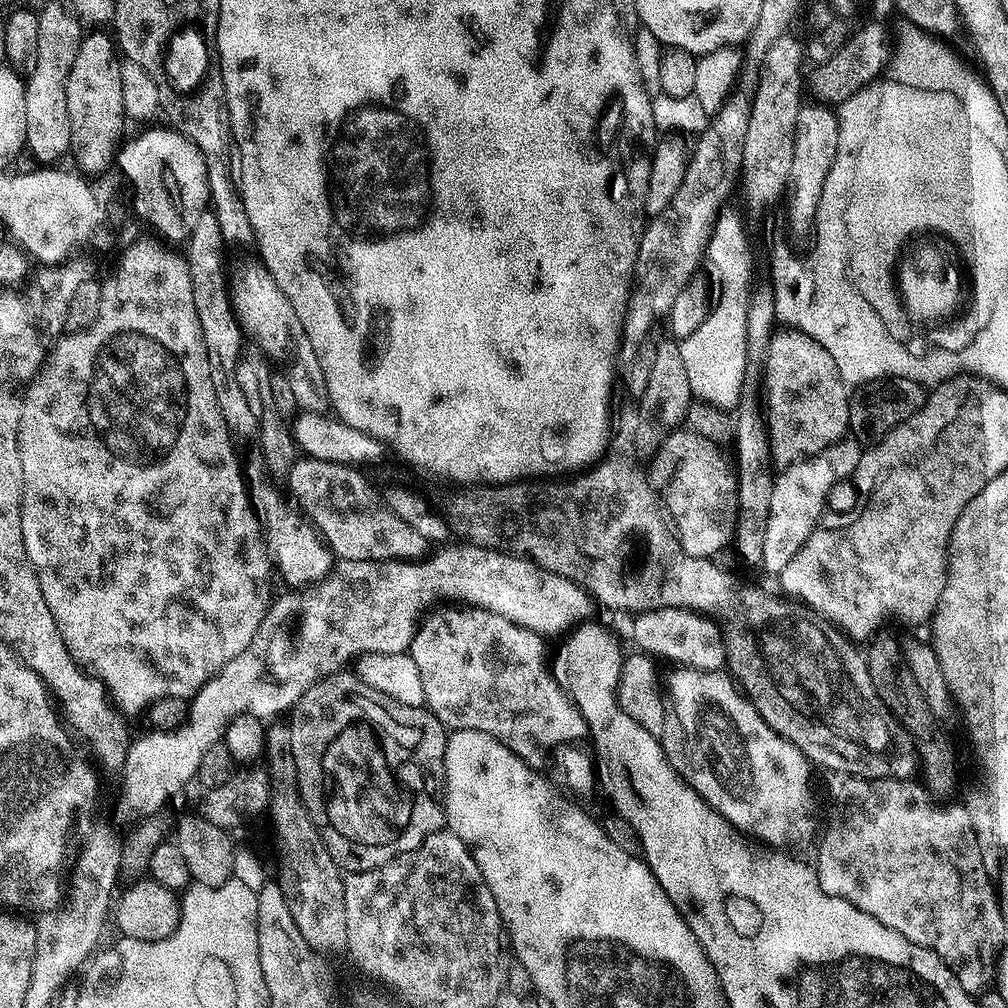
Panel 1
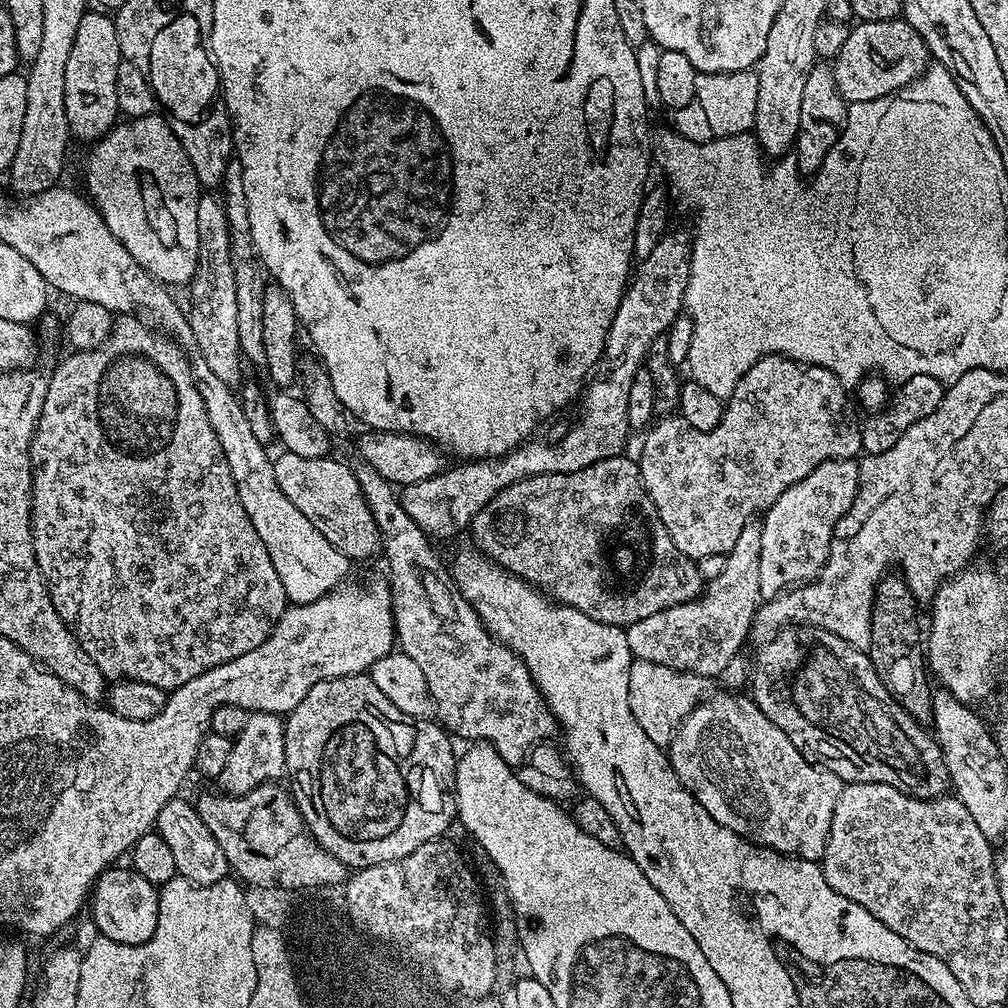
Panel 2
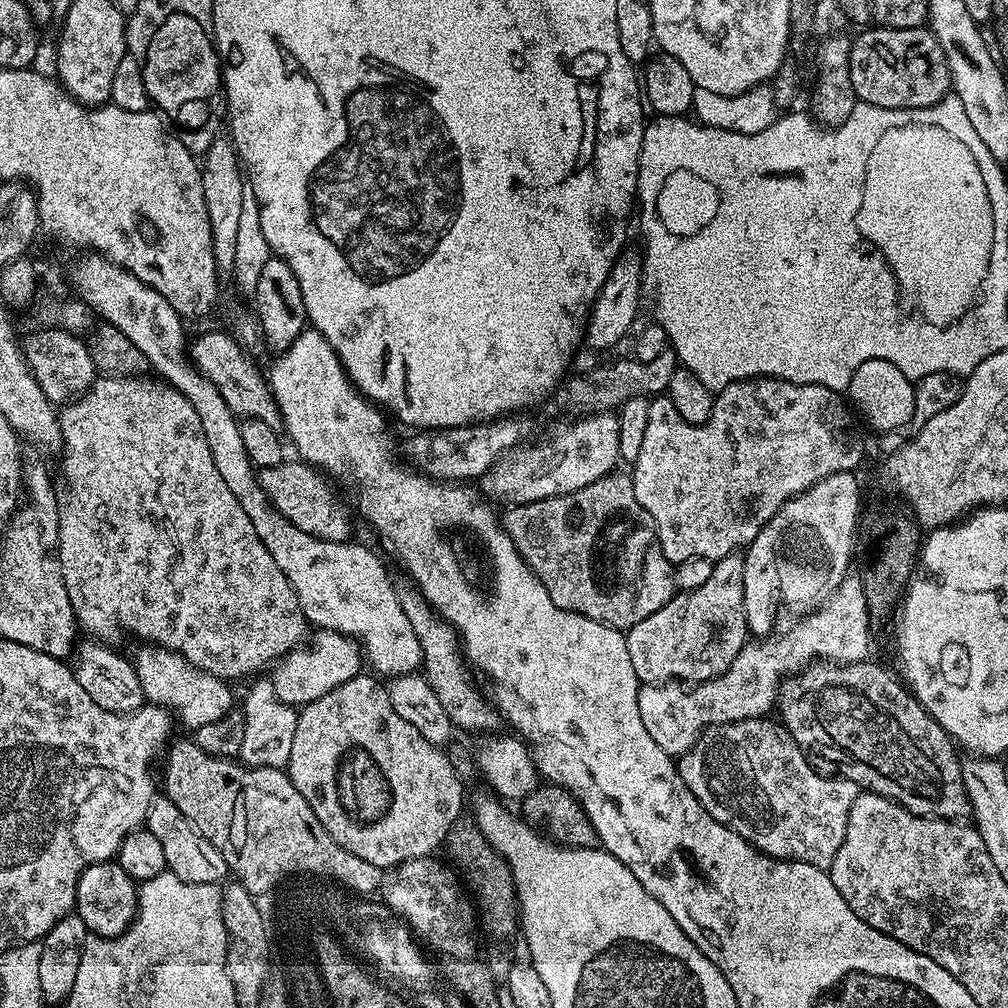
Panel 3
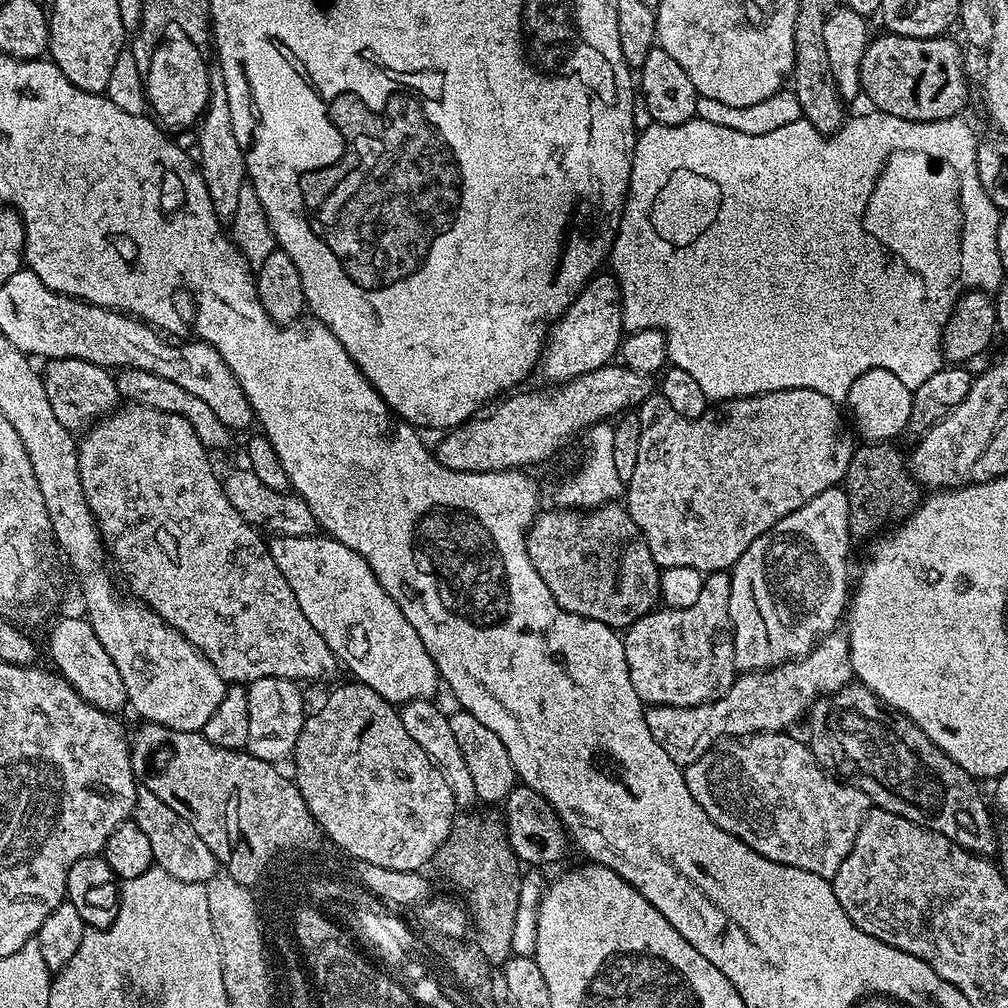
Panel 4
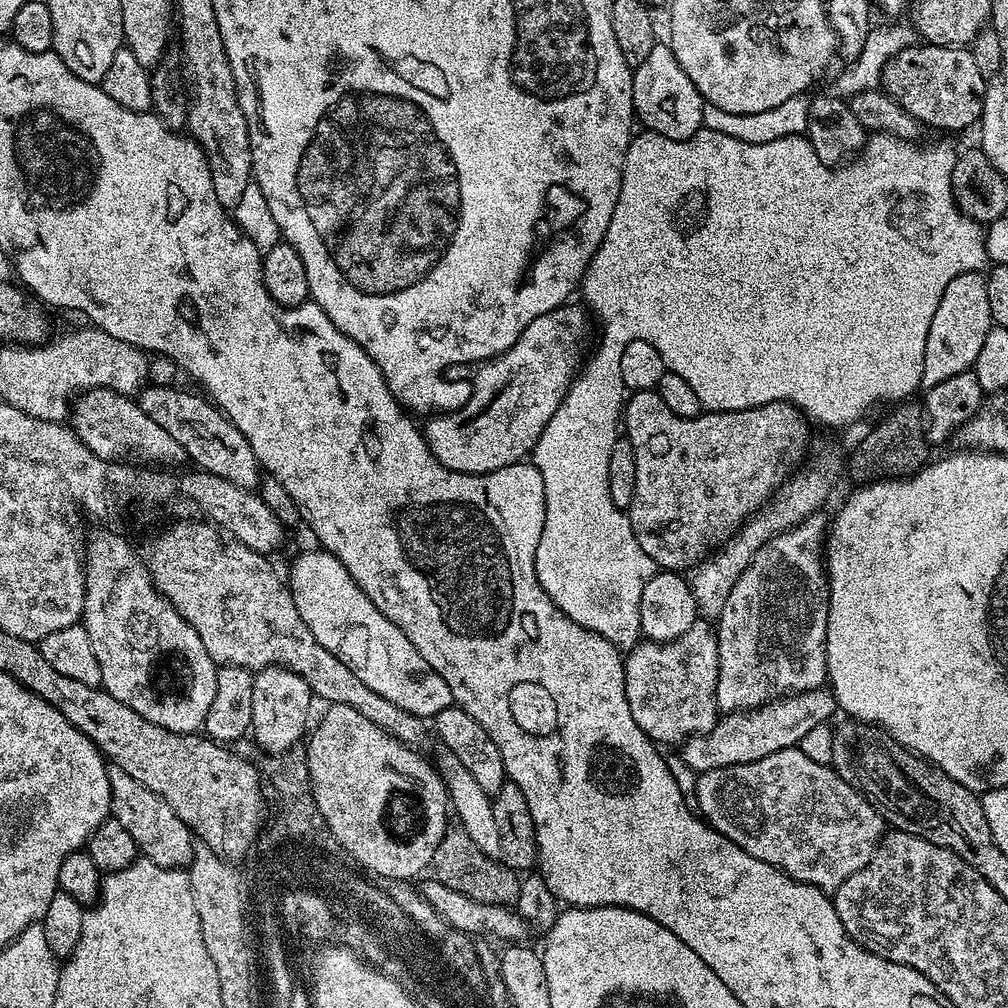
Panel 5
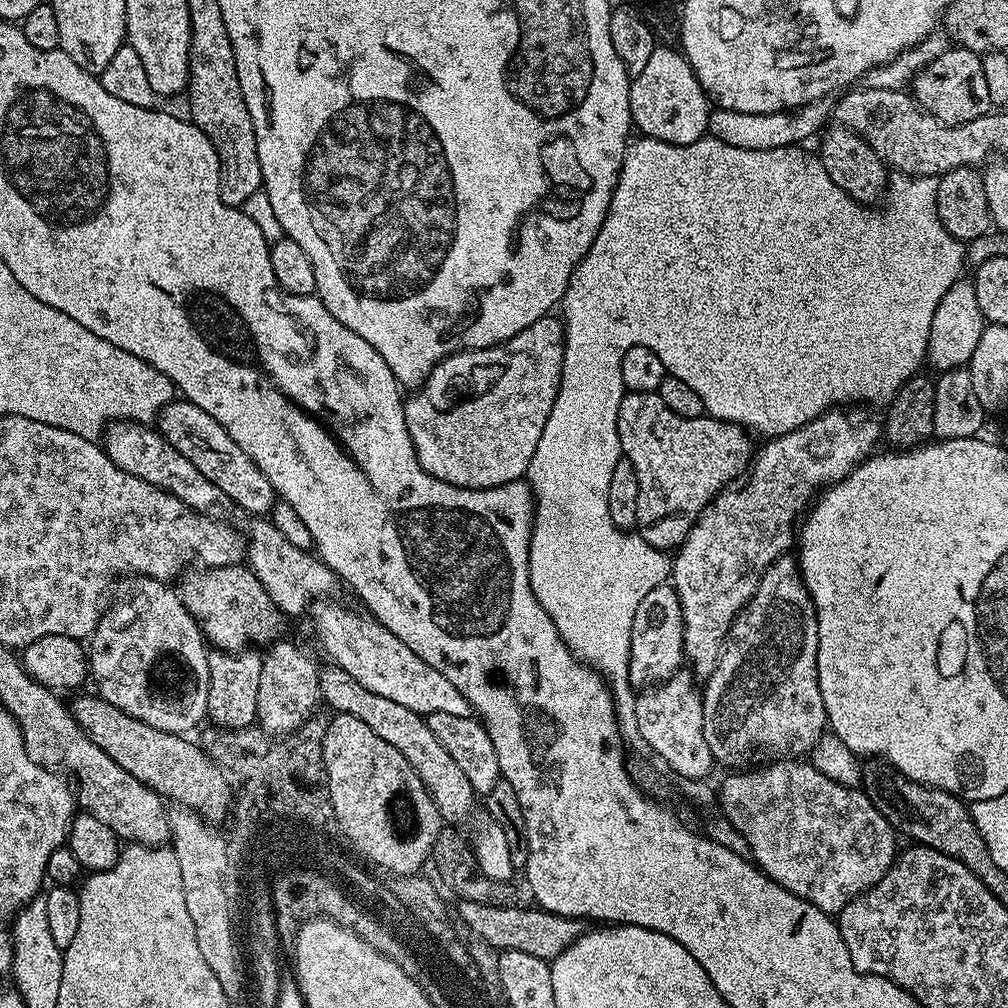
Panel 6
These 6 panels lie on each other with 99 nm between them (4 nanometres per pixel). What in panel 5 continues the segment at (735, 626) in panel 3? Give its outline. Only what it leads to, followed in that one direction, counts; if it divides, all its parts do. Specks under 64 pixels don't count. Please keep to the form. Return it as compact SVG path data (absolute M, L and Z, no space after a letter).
M703 622L694 623L676 640L637 643L636 647L627 653L624 661L626 698L630 702L630 714L634 714L634 722L638 722L640 729L660 746L680 746L697 734L707 734L718 719L716 687L719 665L720 654L715 631L711 627L707 628Z

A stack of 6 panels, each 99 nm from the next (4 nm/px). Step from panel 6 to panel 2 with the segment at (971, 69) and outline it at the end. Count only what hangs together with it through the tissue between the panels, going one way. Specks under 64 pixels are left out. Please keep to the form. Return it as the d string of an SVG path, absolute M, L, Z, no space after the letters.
M902 18L866 21L850 27L849 37L831 61L834 82L849 104L870 102L905 88L928 69L930 53L926 42Z

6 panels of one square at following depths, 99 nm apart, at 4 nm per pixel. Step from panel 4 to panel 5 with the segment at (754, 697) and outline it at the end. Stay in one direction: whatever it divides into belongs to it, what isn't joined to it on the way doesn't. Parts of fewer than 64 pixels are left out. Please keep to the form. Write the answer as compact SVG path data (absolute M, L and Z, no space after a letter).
M827 687L815 688L812 692L797 692L778 700L771 700L761 708L749 708L743 712L729 712L723 718L717 719L707 734L697 734L683 745L684 764L693 768L693 773L699 774L711 768L725 768L731 764L745 764L754 762L758 758L766 758L766 754L774 754L783 748L795 748L804 740L819 724L824 724L832 716L832 711L837 711L838 705L835 696Z

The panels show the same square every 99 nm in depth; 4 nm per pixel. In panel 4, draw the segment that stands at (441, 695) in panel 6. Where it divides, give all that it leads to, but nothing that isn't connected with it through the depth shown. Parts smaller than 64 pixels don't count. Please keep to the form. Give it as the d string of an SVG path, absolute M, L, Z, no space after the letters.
M327 534L310 536L273 535L268 540L268 549L274 558L274 566L282 570L282 578L290 582L290 590L294 590L294 598L298 598L298 606L302 606L302 614L306 614L310 626L322 634L326 646L336 655L337 661L353 672L355 679L374 690L383 700L389 700L393 706L403 706L409 700L427 700L435 697L436 687L441 687L442 677L436 670L436 662L430 658L426 646L422 646L422 638L418 638L418 630L406 622L406 614L382 590L382 582L370 570L366 558L362 558L350 546L333 540Z

